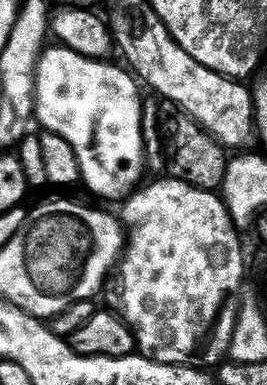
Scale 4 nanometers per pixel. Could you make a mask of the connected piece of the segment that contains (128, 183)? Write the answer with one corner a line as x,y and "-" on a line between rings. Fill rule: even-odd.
52,48
45,49
40,59
40,63
38,64
38,68
36,69
35,117
37,119
40,117
40,122
44,125
43,129
47,131
47,133
62,136
62,140
66,140
66,144
70,144
72,154
75,156
76,162
80,166
80,177
83,185
88,185
89,188
100,198
120,198
119,200
127,199
129,195
141,185
140,177
144,174
144,166
146,167
143,116
141,113
141,87
138,85
137,79
133,77
127,69
121,68
121,70
119,70
116,66
107,66
109,64
107,61
87,58
86,56
80,55
78,52
72,50
67,50
65,48
57,49
58,50
52,50

